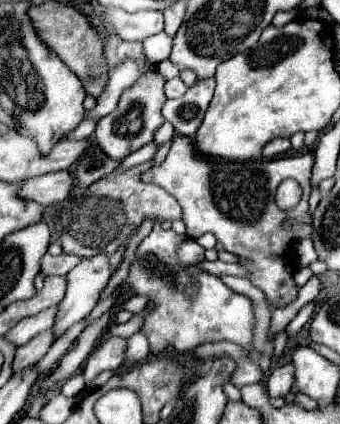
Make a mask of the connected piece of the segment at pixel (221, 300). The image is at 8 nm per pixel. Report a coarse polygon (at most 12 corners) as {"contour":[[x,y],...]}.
{"contour":[[156,222],[126,284],[148,296],[152,354],[230,340],[250,350],[252,302]]}

